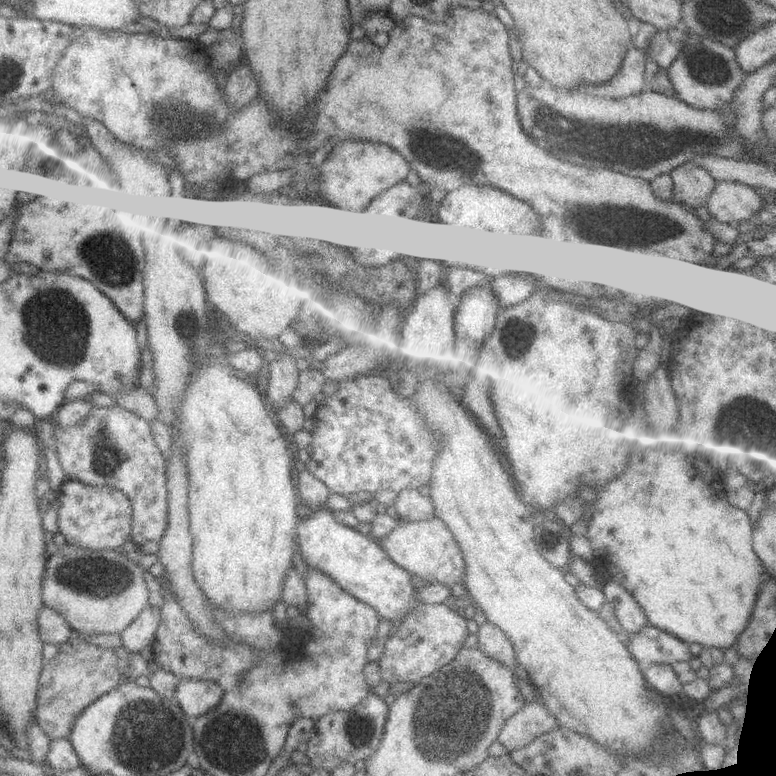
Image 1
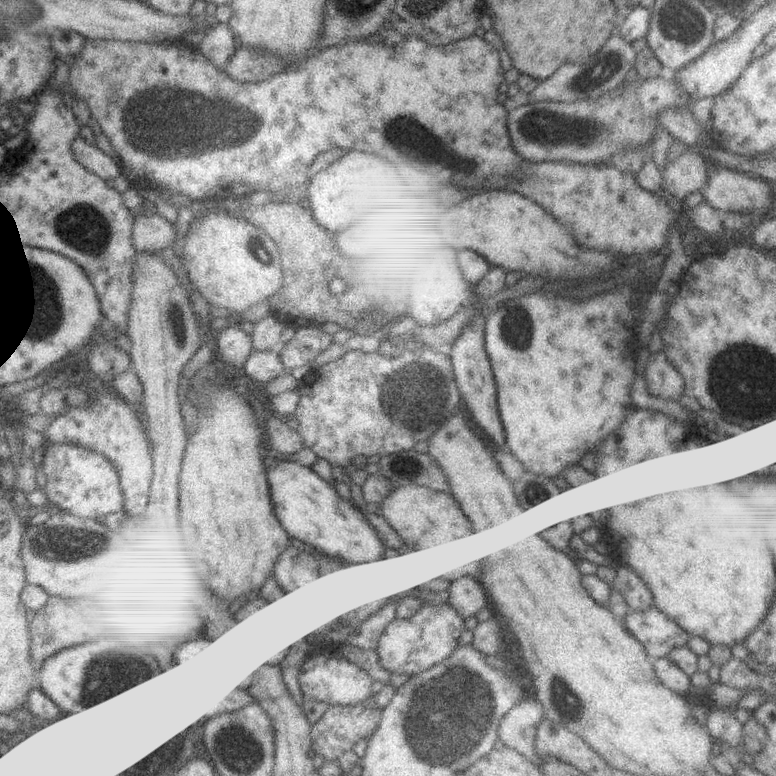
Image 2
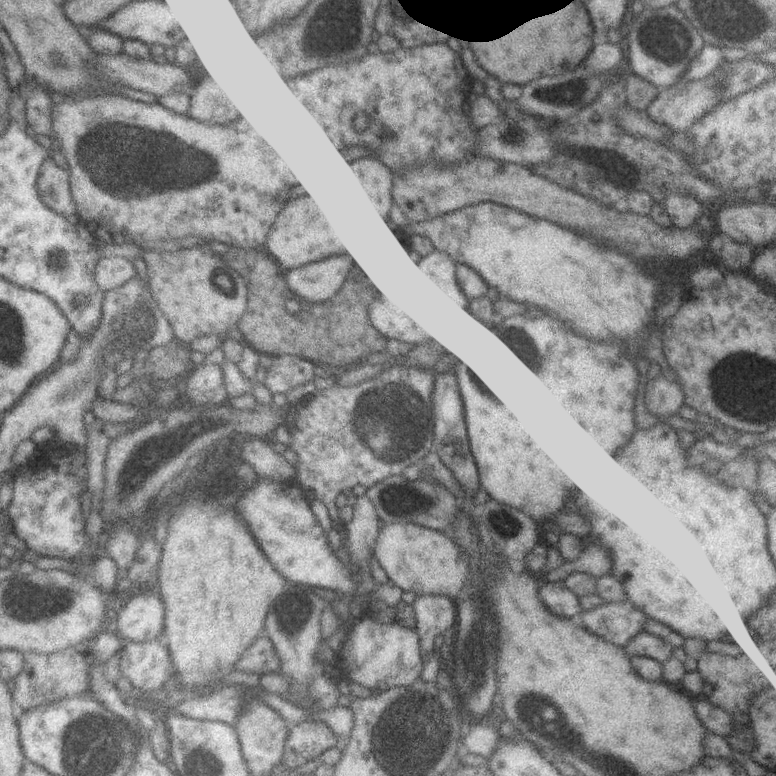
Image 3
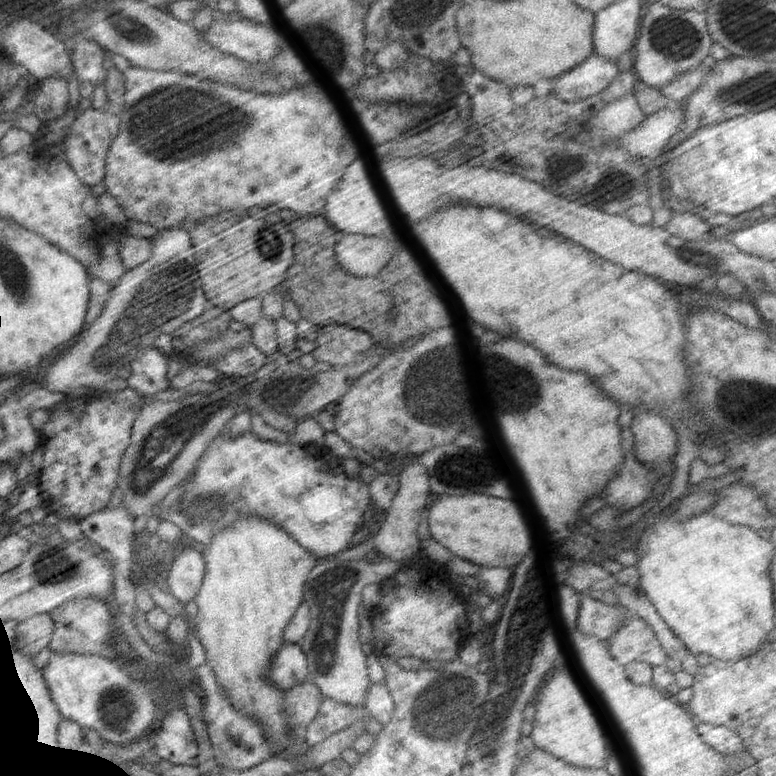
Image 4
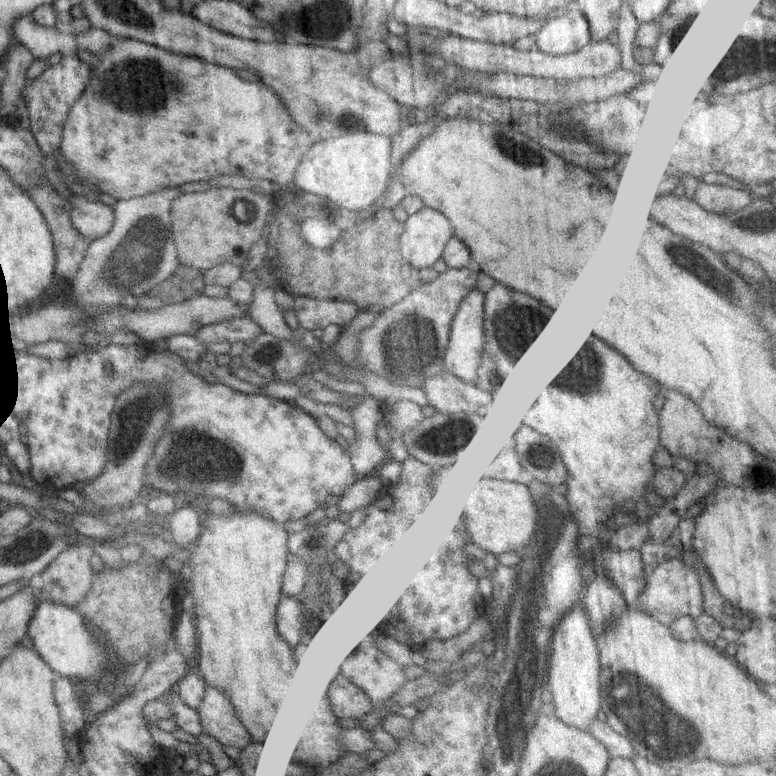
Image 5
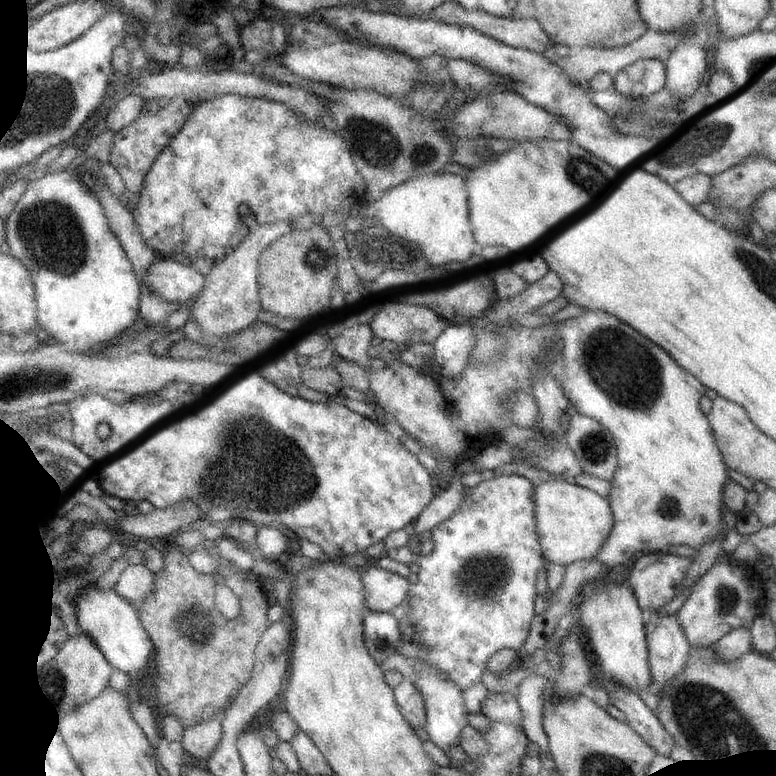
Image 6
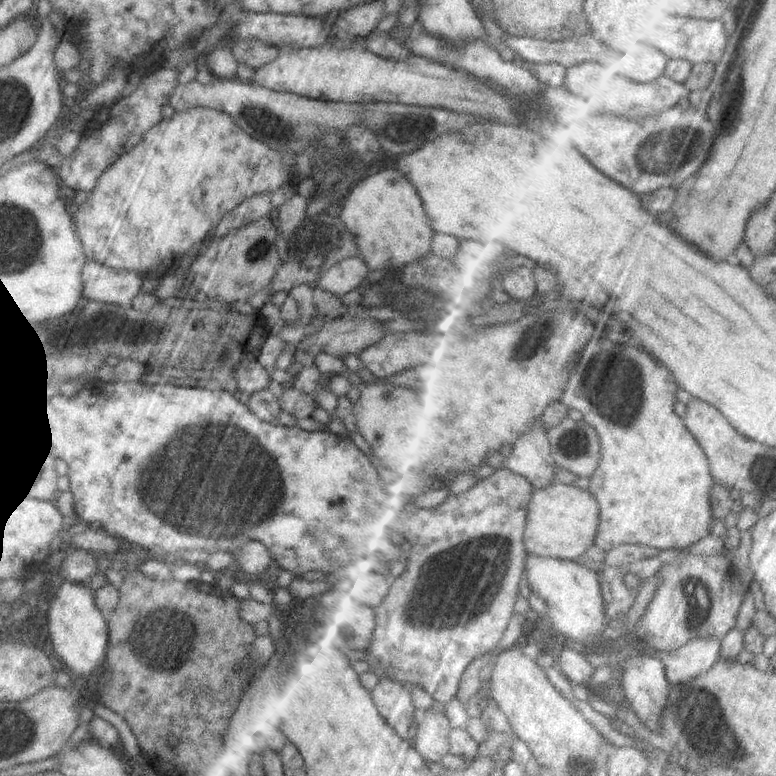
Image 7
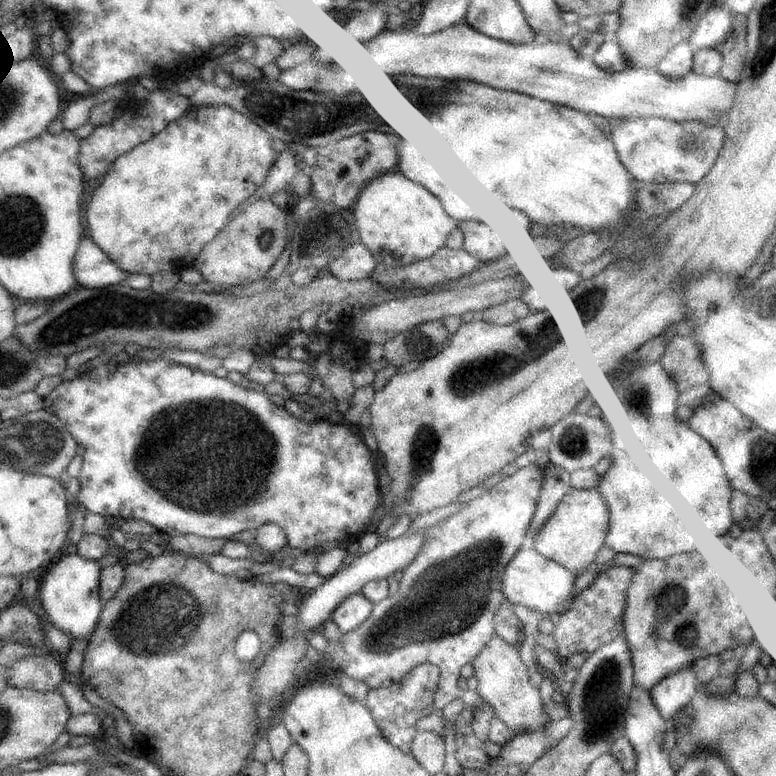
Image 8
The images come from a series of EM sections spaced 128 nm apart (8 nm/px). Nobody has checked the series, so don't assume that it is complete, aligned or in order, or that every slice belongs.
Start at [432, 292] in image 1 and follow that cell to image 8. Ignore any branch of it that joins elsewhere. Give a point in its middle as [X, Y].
[485, 241]

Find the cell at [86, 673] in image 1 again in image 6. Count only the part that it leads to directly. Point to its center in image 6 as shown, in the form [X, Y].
[134, 584]

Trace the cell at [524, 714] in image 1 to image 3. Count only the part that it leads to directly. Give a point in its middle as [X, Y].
[480, 740]

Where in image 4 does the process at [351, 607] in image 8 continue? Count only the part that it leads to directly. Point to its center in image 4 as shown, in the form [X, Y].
[288, 667]

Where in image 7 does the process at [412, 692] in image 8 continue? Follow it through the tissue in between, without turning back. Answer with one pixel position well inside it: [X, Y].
[392, 700]

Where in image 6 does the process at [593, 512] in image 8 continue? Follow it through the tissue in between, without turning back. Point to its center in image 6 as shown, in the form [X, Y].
[571, 523]

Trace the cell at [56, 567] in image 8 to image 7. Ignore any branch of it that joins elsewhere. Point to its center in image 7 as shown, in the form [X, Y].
[77, 629]

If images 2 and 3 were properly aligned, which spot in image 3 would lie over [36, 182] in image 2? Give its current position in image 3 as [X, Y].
[11, 221]

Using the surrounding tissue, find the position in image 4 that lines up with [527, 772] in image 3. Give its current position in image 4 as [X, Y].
[572, 741]

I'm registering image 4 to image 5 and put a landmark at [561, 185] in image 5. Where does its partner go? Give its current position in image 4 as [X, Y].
[559, 241]

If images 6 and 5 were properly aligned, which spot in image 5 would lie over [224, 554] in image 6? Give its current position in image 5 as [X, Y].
[152, 533]

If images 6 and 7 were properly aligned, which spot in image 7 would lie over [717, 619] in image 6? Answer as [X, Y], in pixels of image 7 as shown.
[693, 616]

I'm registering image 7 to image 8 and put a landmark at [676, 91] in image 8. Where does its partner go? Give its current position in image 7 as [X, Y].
[649, 101]

